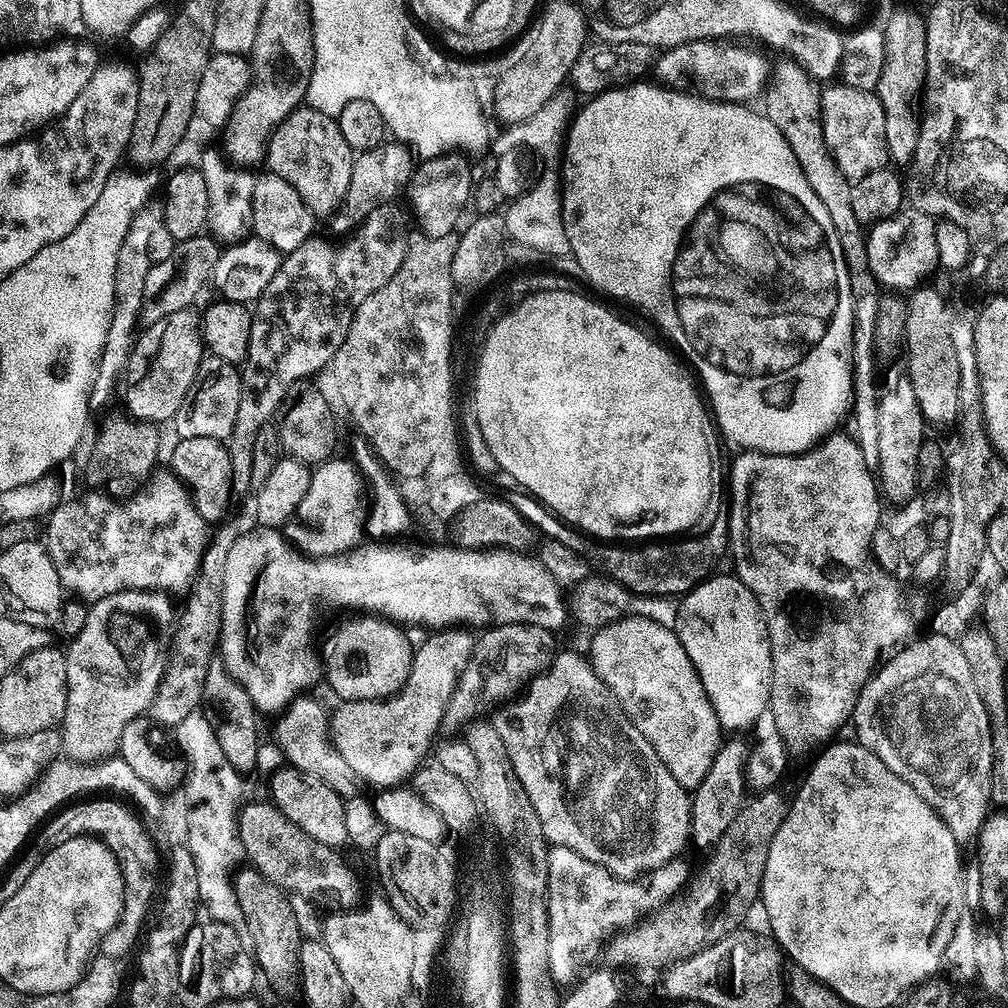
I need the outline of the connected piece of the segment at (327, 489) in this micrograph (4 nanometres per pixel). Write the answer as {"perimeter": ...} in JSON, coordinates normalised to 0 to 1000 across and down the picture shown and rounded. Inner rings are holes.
{"perimeter":[[[327,454],[311,465],[308,483],[281,524],[283,535],[306,552],[331,552],[358,539],[363,526],[363,484],[350,457]]]}

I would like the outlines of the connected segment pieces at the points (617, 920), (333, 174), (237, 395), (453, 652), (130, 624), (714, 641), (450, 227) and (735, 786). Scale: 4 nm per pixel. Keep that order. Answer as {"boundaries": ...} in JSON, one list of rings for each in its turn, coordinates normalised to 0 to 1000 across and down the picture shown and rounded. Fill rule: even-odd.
{"boundaries":[[[[547,838],[544,843],[544,949],[546,966],[553,977],[570,977],[584,959],[582,956],[590,950],[591,936],[595,932],[598,934],[612,923],[630,918],[636,910],[646,906],[656,893],[682,878],[685,864],[677,854],[678,852],[673,851],[652,861],[646,866],[644,873],[647,874],[642,881],[635,877],[639,875],[618,873],[605,867],[605,863],[577,851],[577,847],[562,839]]],[[[297,105],[271,129],[266,139],[264,164],[269,174],[288,181],[288,185],[296,188],[296,196],[304,200],[311,215],[325,216],[336,210],[343,196],[350,158],[350,149],[343,145],[343,137],[339,137],[333,117],[305,105]]],[[[203,352],[199,362],[196,363],[192,379],[181,396],[174,414],[175,433],[178,436],[185,435],[212,435],[225,438],[232,421],[235,418],[237,396],[240,395],[241,379],[239,366],[235,362],[224,359],[224,355]]],[[[460,621],[433,625],[428,628],[426,635],[421,635],[410,646],[407,669],[397,686],[391,690],[379,694],[346,694],[338,697],[337,703],[330,705],[327,710],[327,733],[336,748],[343,752],[347,764],[358,775],[371,778],[371,782],[380,784],[392,782],[408,775],[414,762],[422,757],[421,749],[425,740],[433,730],[437,716],[442,710],[442,695],[451,686],[454,678],[454,665],[468,654],[468,646],[472,643],[473,632],[467,631],[465,624]]],[[[134,583],[109,589],[88,602],[85,621],[77,630],[70,632],[68,639],[71,640],[65,643],[67,688],[59,727],[60,740],[66,753],[78,754],[81,758],[107,753],[116,745],[125,716],[136,713],[151,698],[165,662],[165,654],[159,648],[159,627],[155,622],[159,615],[167,615],[171,611],[167,591],[168,588],[163,585]]],[[[707,570],[697,575],[691,583],[687,584],[674,596],[675,608],[671,611],[669,626],[677,637],[708,708],[712,708],[715,723],[722,728],[734,728],[737,722],[746,722],[754,713],[759,713],[766,696],[766,642],[762,632],[762,622],[756,605],[744,589],[744,585],[729,570]]],[[[441,153],[421,157],[412,164],[408,179],[403,184],[403,195],[409,201],[408,213],[413,213],[418,231],[427,236],[438,236],[438,232],[452,230],[456,218],[456,189],[467,188],[470,178],[464,172],[463,154]]],[[[722,732],[717,735],[704,760],[700,764],[700,772],[686,787],[687,795],[687,828],[685,830],[688,838],[705,843],[710,836],[720,827],[720,823],[733,809],[735,802],[740,797],[740,775],[738,772],[738,758],[742,755],[744,742],[737,738],[734,732]]]]}

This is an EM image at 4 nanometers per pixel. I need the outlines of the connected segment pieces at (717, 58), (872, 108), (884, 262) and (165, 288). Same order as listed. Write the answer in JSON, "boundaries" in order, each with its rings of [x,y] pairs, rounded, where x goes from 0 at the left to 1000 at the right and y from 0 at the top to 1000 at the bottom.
{"boundaries":[[[[689,40],[654,53],[649,63],[649,75],[654,82],[695,95],[697,99],[716,99],[720,103],[741,104],[759,94],[764,82],[764,63],[750,52],[720,46],[718,42]]],[[[835,81],[822,82],[814,90],[813,124],[817,144],[821,146],[831,169],[835,169],[841,179],[850,178],[849,159],[853,159],[854,168],[857,169],[875,167],[882,162],[878,122],[875,101],[868,91],[847,89],[847,85],[839,85]]],[[[904,204],[894,205],[884,218],[871,218],[860,227],[857,239],[861,267],[865,269],[870,282],[881,286],[905,288],[925,269],[930,269],[931,240],[929,239],[929,218],[922,211],[913,210]]],[[[199,232],[192,236],[185,236],[176,241],[173,252],[162,260],[151,263],[149,272],[145,274],[145,288],[143,289],[143,308],[141,317],[144,322],[153,320],[156,316],[165,315],[182,306],[188,307],[194,293],[211,277],[211,263],[218,256],[219,243],[213,234]]]]}

